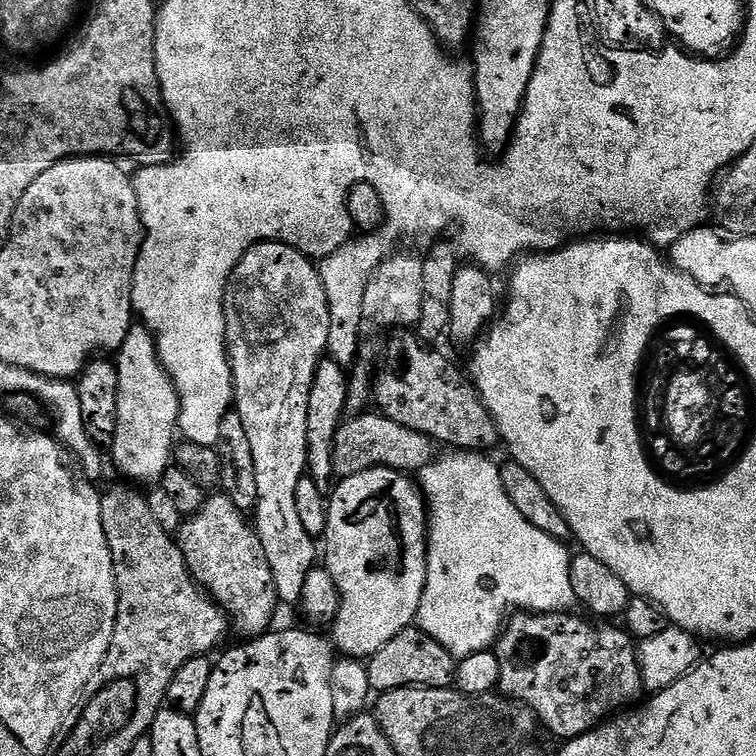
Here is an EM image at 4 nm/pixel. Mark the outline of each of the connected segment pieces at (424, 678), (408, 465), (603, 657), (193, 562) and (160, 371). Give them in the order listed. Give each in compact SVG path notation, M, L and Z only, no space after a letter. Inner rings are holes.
M418 626L402 630L398 638L390 638L382 650L378 650L367 661L368 677L373 693L379 694L399 688L450 688L456 678L457 657L452 656L430 634Z
M365 410L345 419L337 430L333 450L333 470L337 477L362 474L362 470L371 468L397 468L405 474L418 474L427 464L431 464L438 455L437 445L426 434L398 426L379 411Z
M568 610L543 614L517 611L505 623L500 639L494 645L500 662L499 691L527 706L543 727L545 724L554 735L561 736L564 742L599 728L613 714L627 709L633 703L631 700L644 688L637 641L623 627L611 628L608 625L611 623L593 622L583 615L580 617L572 614Z
M223 494L209 495L204 504L181 523L178 543L186 558L186 566L197 584L220 605L231 627L241 632L241 637L255 638L264 635L273 627L272 619L276 616L278 597L274 586L274 574L270 574L270 562L266 558L266 550L262 550L262 542L258 538L255 527L249 517L234 506L231 498Z
M133 326L130 334L126 334L126 342L115 353L114 363L118 370L118 426L110 445L112 460L122 475L129 476L124 477L129 481L159 482L174 460L174 441L180 422L176 387L162 366L156 339L143 326Z

